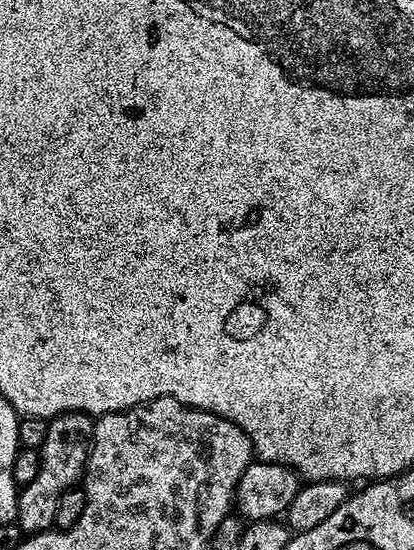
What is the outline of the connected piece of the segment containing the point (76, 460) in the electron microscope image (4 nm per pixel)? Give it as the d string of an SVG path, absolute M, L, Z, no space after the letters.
M61 412L53 417L47 426L47 438L44 439L40 449L39 470L36 478L32 479L27 485L20 488L18 494L18 519L16 521L23 533L34 534L30 532L49 533L54 528L54 519L56 518L56 509L60 506L60 498L68 494L70 488L75 487L83 479L86 471L86 463L90 457L90 446L94 442L95 421L86 412Z

